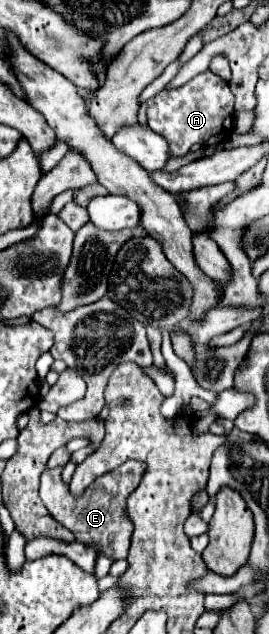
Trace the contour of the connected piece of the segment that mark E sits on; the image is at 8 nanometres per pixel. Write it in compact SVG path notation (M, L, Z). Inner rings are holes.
M128 460L113 469L111 473L105 473L95 483L91 483L81 497L75 497L69 491L69 485L63 483L61 473L63 467L47 469L41 475L41 499L49 513L63 523L79 541L85 545L95 545L101 555L125 559L125 553L129 549L129 539L133 533L133 523L123 513L123 503L127 503L127 497L137 489L139 481L146 471L147 465L140 461Z

